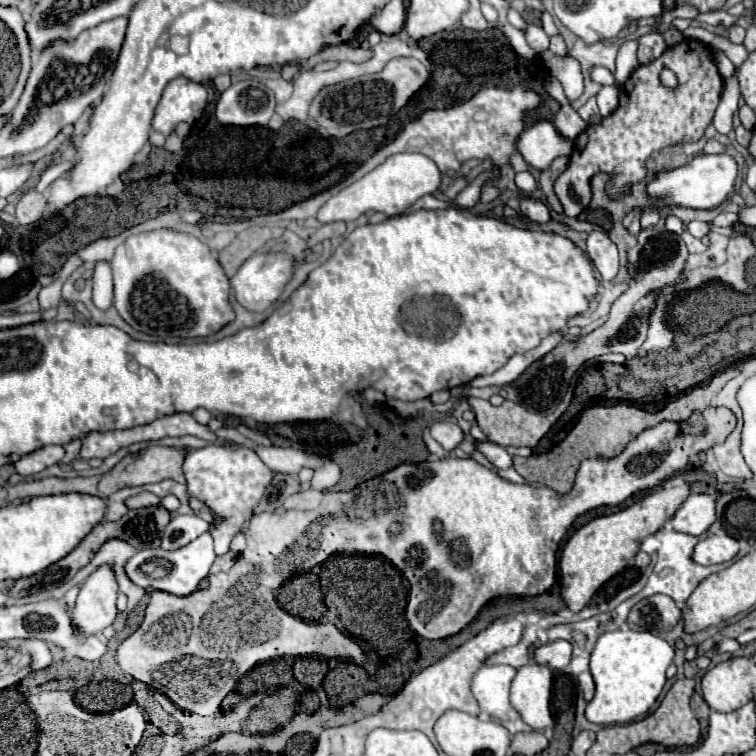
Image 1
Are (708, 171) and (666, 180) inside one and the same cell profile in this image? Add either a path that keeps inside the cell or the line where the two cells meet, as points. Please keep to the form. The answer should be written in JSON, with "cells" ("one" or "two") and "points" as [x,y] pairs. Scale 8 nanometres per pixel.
{"cells":"one","points":[[688,176]]}

